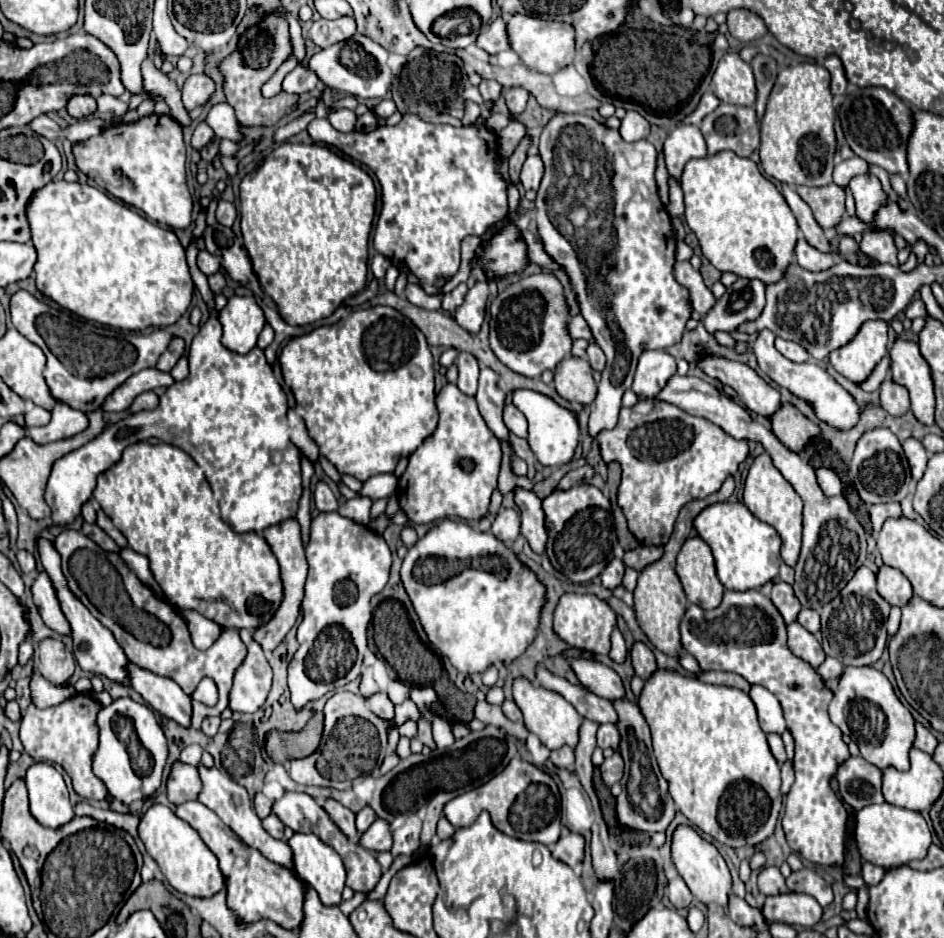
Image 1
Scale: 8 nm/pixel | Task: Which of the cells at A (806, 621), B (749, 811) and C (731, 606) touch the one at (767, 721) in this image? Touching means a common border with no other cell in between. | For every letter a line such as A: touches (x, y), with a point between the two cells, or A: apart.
A: apart
B: touches (756, 714)
C: touches (775, 698)

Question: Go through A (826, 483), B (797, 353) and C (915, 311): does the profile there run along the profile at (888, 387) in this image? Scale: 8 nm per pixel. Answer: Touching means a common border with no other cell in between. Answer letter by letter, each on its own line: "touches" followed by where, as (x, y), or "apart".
A: apart
B: apart
C: apart

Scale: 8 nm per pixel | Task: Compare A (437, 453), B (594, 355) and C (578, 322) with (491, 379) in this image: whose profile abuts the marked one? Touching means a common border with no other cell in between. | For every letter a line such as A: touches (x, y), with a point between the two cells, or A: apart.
A: touches (485, 421)
B: apart
C: apart

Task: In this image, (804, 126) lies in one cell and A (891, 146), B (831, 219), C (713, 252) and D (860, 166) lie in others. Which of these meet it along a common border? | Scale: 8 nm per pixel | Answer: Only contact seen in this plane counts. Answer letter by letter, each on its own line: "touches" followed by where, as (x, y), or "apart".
A: touches (836, 112)
B: touches (813, 187)
C: touches (765, 175)
D: touches (833, 170)

